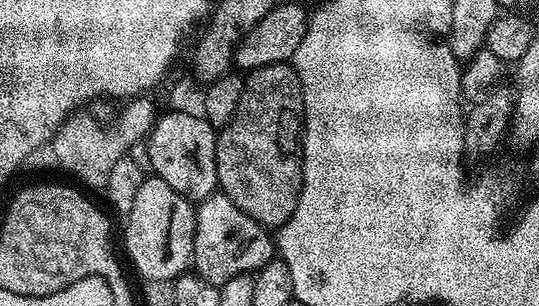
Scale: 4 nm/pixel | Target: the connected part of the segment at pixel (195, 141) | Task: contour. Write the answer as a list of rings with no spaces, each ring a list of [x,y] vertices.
[[[169,110],[161,115],[146,137],[148,144],[147,167],[166,186],[174,186],[178,194],[187,200],[199,202],[217,191],[216,183],[216,138],[217,129],[206,118],[192,113]]]

